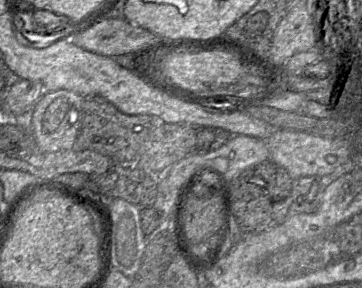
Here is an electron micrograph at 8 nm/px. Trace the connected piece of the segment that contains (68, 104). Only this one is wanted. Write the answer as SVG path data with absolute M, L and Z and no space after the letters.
M68 90L44 93L35 103L31 120L31 135L40 153L73 149L83 121L84 98Z

